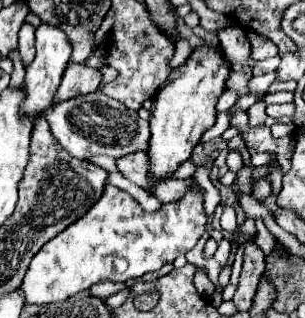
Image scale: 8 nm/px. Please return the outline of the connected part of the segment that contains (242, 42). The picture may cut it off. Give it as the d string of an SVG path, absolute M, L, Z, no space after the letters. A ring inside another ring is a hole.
M225 27L217 33L219 45L231 63L243 63L251 57L251 43L241 27Z

